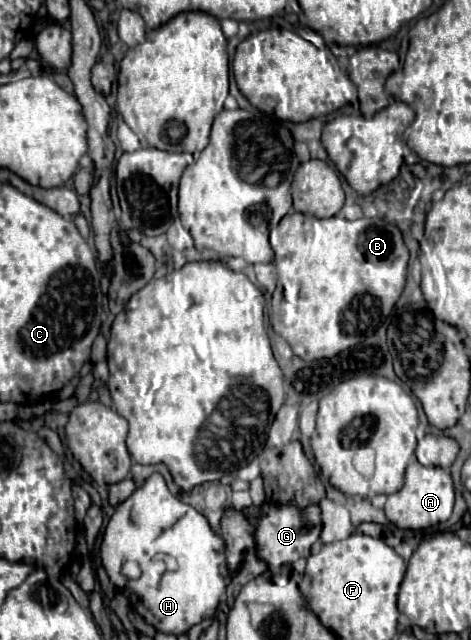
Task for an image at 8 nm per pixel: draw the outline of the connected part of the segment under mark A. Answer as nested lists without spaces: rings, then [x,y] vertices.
[[[411,462],[405,470],[405,484],[399,492],[391,494],[385,504],[385,516],[391,524],[403,530],[423,530],[441,522],[447,522],[453,510],[455,490],[449,470],[427,468],[419,462]]]

